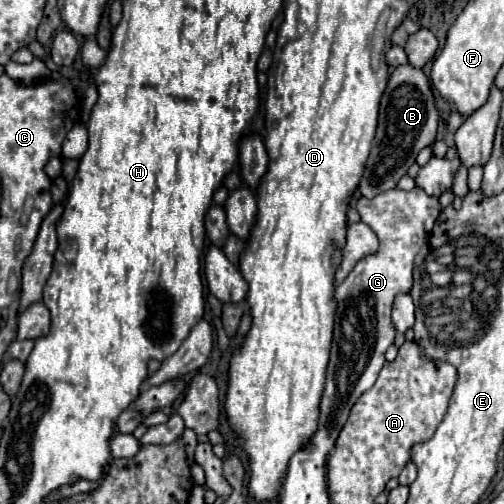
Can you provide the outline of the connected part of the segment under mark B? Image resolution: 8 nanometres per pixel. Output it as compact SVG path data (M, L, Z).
M412 65L396 67L388 79L388 87L380 101L378 131L372 141L372 151L358 187L360 195L372 199L378 193L394 189L398 181L408 173L418 153L434 143L436 129L438 129L438 109L430 77L422 69L416 69Z

